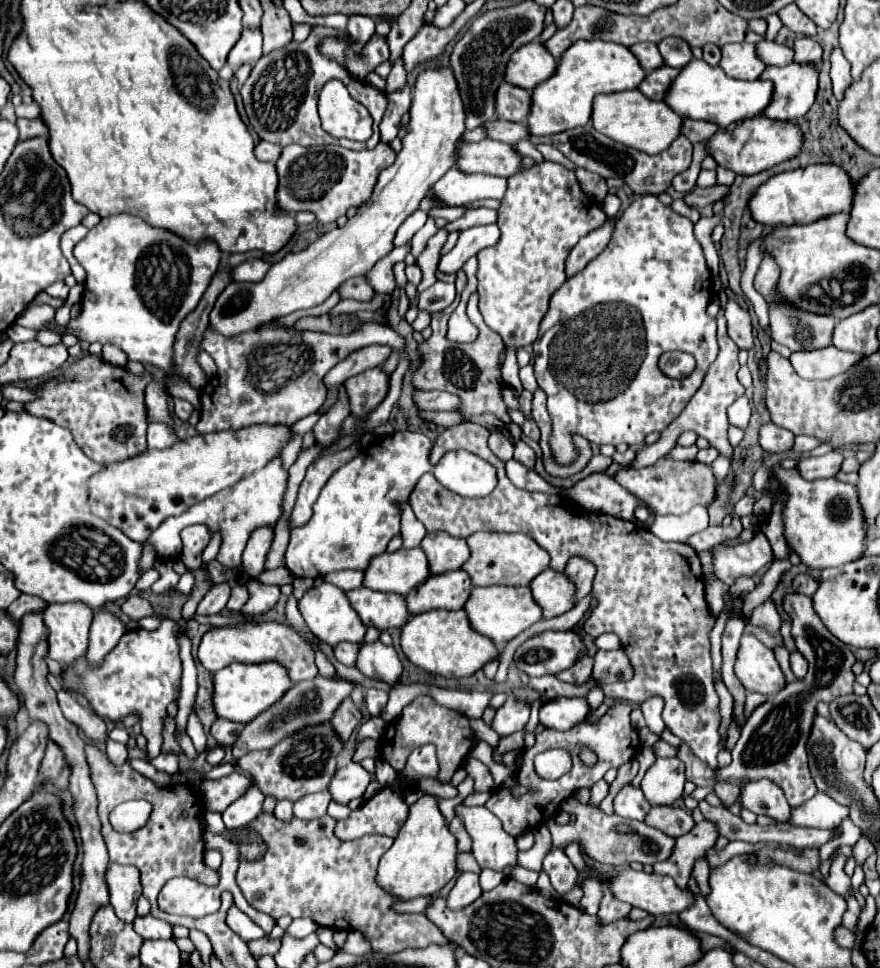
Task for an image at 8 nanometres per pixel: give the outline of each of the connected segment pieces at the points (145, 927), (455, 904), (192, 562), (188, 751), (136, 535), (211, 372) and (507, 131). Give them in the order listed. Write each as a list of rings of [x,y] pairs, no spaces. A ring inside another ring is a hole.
[[[151,914],[147,916],[137,916],[133,920],[135,932],[139,932],[141,938],[171,938],[171,924],[163,922],[161,918],[153,918]]]
[[[463,872],[455,886],[451,888],[447,896],[447,906],[451,910],[461,910],[469,904],[473,904],[481,896],[481,886],[479,886],[479,876],[473,872]]]
[[[199,524],[199,526],[189,526],[181,532],[183,538],[183,552],[181,560],[187,568],[201,568],[201,554],[205,550],[205,544],[209,542],[209,530]]]
[[[174,732],[174,736],[177,739],[182,751],[190,758],[194,759],[198,756],[197,751],[195,750],[193,743],[186,732]]]
[[[247,426],[243,430],[225,430],[225,432],[215,432],[215,434],[197,434],[193,438],[181,440],[171,448],[165,450],[151,450],[145,454],[139,454],[135,458],[107,464],[103,466],[97,474],[93,474],[87,480],[87,490],[89,490],[89,506],[91,512],[111,526],[117,526],[127,534],[131,540],[143,544],[151,536],[157,526],[167,520],[169,516],[179,516],[193,504],[201,502],[203,498],[213,496],[215,492],[223,488],[231,488],[235,482],[239,482],[243,476],[263,468],[271,458],[275,458],[281,448],[287,444],[291,438],[291,430],[287,426]]]
[[[203,350],[203,352],[199,352],[199,364],[201,364],[201,368],[205,370],[207,378],[213,378],[213,376],[215,376],[215,370],[217,370],[215,360],[213,360],[205,350]]]
[[[493,120],[493,122],[487,122],[487,132],[489,132],[489,138],[493,140],[501,140],[501,142],[507,142],[507,144],[517,144],[519,140],[527,140],[529,134],[527,134],[527,124],[523,122],[507,122],[507,120]]]

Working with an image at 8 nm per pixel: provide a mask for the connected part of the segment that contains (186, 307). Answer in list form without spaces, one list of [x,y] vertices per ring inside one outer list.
[[[115,214],[101,218],[97,226],[89,230],[89,234],[73,248],[77,262],[85,268],[85,290],[81,300],[81,314],[75,320],[69,320],[65,334],[77,336],[83,344],[113,344],[127,354],[129,362],[149,364],[165,374],[173,368],[171,348],[175,342],[175,334],[183,318],[195,310],[199,298],[207,290],[213,274],[219,268],[221,250],[211,240],[203,240],[197,244],[171,234],[169,230],[159,230],[149,226],[139,216],[131,214]]]

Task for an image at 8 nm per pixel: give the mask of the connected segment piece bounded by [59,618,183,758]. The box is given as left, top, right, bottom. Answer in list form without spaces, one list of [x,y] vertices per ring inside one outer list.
[[[165,618],[161,626],[153,632],[137,628],[119,640],[111,654],[107,654],[105,662],[99,668],[93,668],[83,656],[75,662],[73,668],[65,668],[61,674],[61,684],[65,690],[79,690],[91,702],[95,714],[121,720],[127,714],[139,714],[143,718],[143,735],[147,739],[146,746],[153,746],[151,758],[161,752],[163,738],[163,720],[167,714],[167,706],[177,698],[181,688],[181,658],[179,658],[179,632],[181,626]]]

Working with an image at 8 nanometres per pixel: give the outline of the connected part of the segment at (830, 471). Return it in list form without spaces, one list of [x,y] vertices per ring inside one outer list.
[[[833,450],[825,456],[807,456],[797,460],[797,470],[807,480],[817,478],[831,478],[839,472],[839,466],[843,462],[843,454],[839,450]]]

